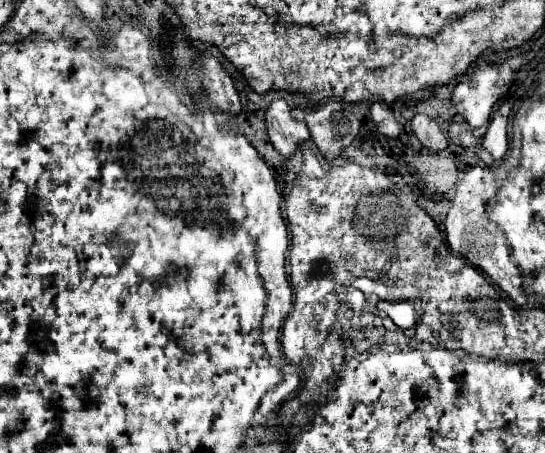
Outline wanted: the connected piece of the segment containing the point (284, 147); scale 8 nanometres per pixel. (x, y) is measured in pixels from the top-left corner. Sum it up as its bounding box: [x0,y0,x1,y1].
[266,98,310,158]

